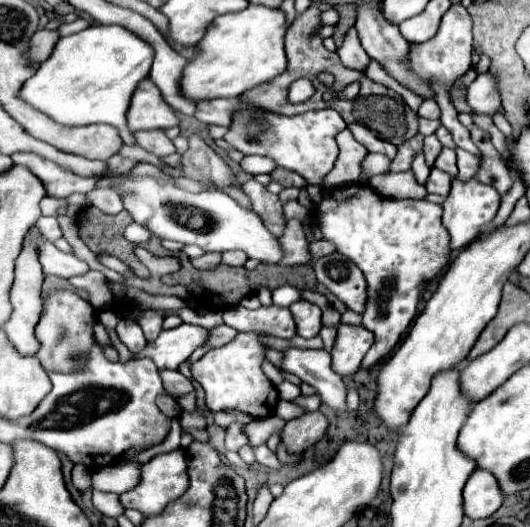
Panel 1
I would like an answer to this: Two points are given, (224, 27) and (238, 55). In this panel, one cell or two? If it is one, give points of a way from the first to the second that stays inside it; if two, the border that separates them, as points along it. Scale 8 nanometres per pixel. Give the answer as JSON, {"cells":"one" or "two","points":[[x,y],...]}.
{"cells":"one","points":[[237,30]]}

